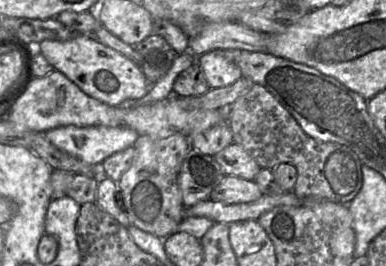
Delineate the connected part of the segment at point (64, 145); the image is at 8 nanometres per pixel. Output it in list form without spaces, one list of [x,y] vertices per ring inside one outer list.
[[[62,126],[44,133],[46,139],[60,150],[100,169],[109,156],[132,147],[138,133],[125,126],[107,127]]]

